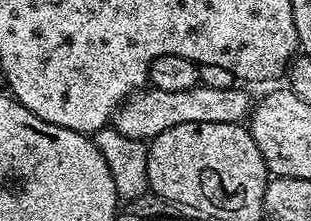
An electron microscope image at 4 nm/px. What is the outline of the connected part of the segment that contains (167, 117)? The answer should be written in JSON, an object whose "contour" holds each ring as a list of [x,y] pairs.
{"contour":[[[199,83],[192,90],[160,90],[147,86],[133,92],[114,109],[112,127],[128,138],[149,142],[154,137],[172,130],[172,126],[184,126],[184,122],[228,122],[242,124],[252,111],[252,99],[245,92],[245,87],[235,86],[216,90],[212,86]]]}

